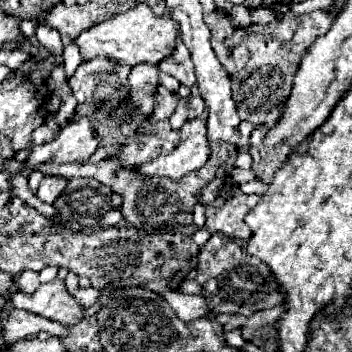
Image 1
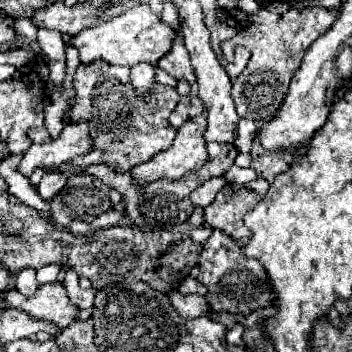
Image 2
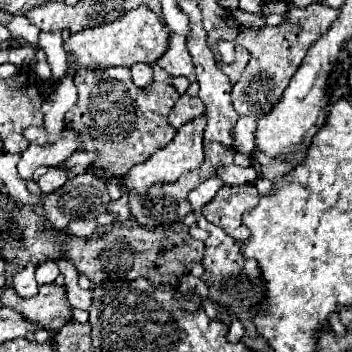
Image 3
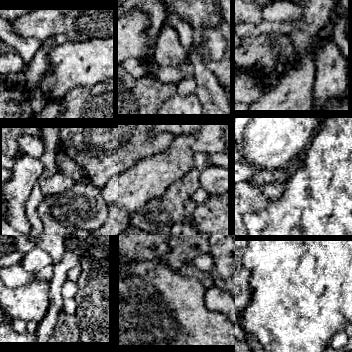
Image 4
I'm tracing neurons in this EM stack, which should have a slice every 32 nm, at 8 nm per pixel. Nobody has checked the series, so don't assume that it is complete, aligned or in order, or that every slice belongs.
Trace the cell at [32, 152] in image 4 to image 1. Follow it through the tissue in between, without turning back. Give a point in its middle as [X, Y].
[43, 136]

